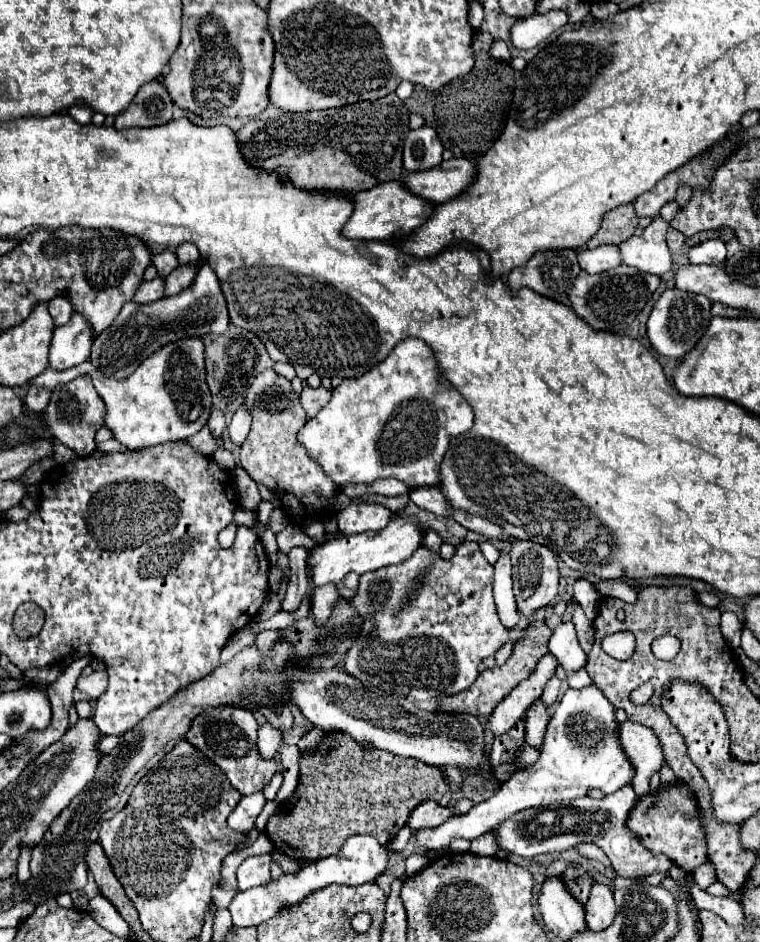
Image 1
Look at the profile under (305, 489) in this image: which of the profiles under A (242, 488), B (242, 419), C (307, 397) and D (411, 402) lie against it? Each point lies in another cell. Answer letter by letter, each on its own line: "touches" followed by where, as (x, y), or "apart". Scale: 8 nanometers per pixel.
A: touches (248, 473)
B: touches (250, 422)
C: touches (302, 408)
D: touches (314, 459)

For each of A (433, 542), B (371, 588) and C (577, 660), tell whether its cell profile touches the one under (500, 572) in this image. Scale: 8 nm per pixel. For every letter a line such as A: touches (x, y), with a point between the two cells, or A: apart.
A: apart
B: touches (494, 600)
C: apart

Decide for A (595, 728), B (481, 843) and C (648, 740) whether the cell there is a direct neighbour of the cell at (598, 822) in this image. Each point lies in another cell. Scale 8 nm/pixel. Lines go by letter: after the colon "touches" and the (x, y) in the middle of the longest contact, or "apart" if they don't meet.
A: touches (537, 806)
B: touches (496, 838)
C: touches (633, 789)

